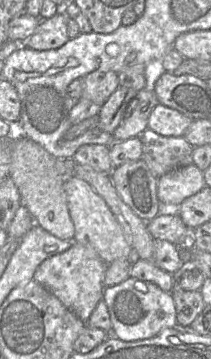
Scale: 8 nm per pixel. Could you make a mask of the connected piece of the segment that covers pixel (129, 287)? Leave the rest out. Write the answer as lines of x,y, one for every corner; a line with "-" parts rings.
130,276
117,285
105,288
103,299
112,323
111,334
122,341
153,338
163,329
177,325
176,308
171,293
161,290
151,282

